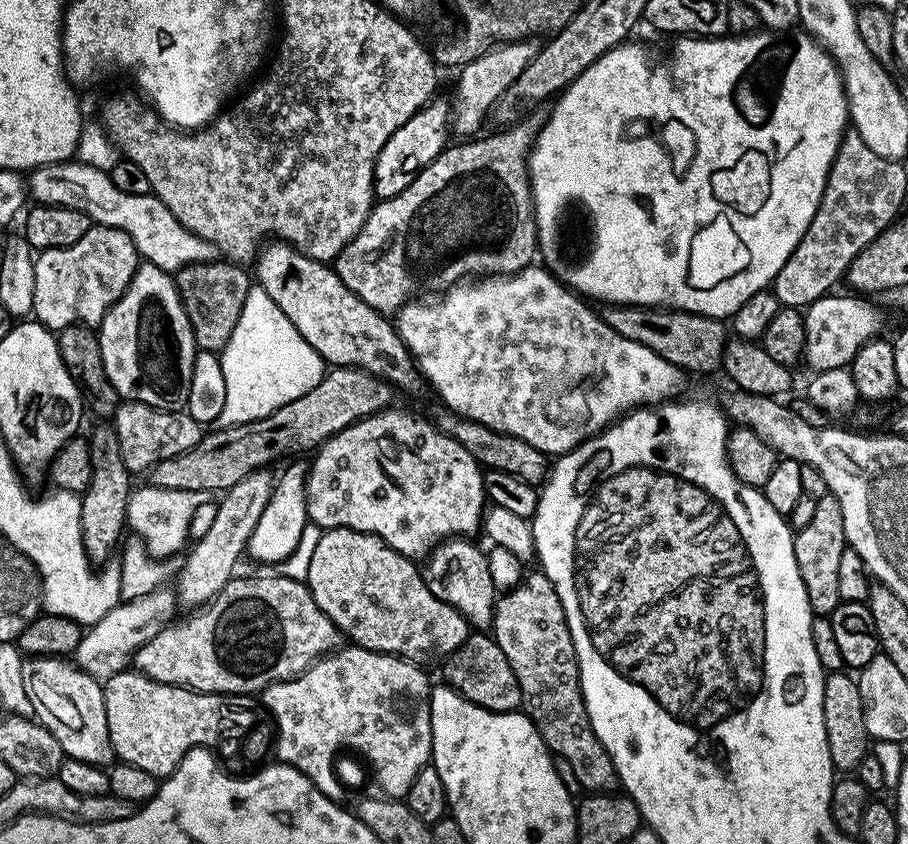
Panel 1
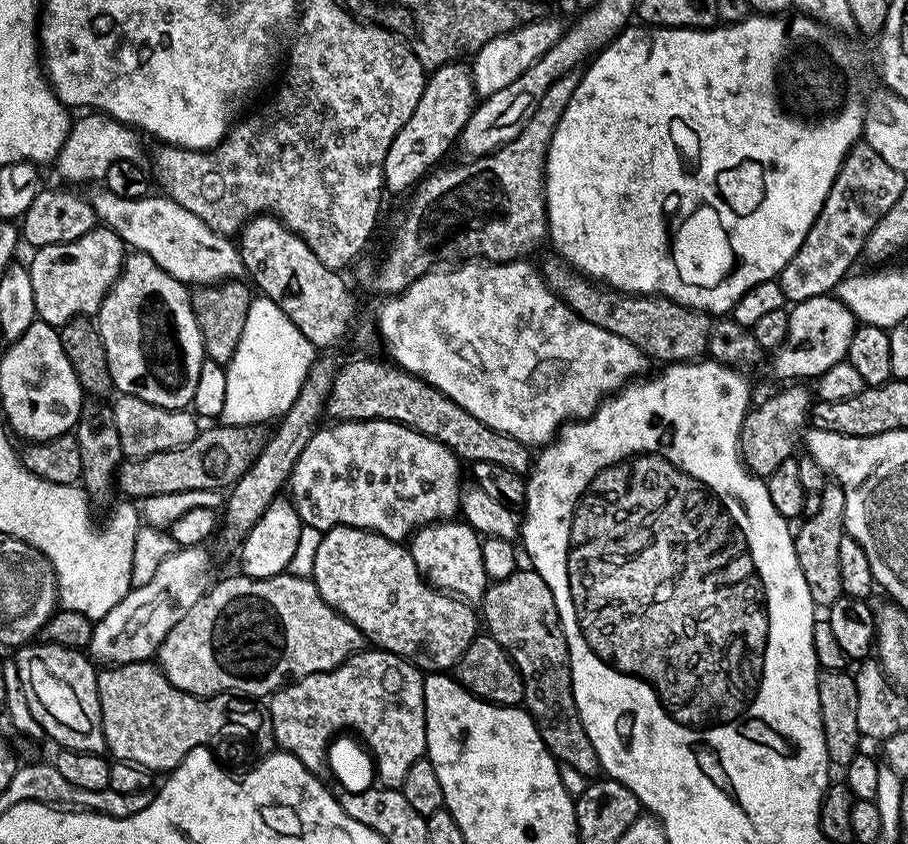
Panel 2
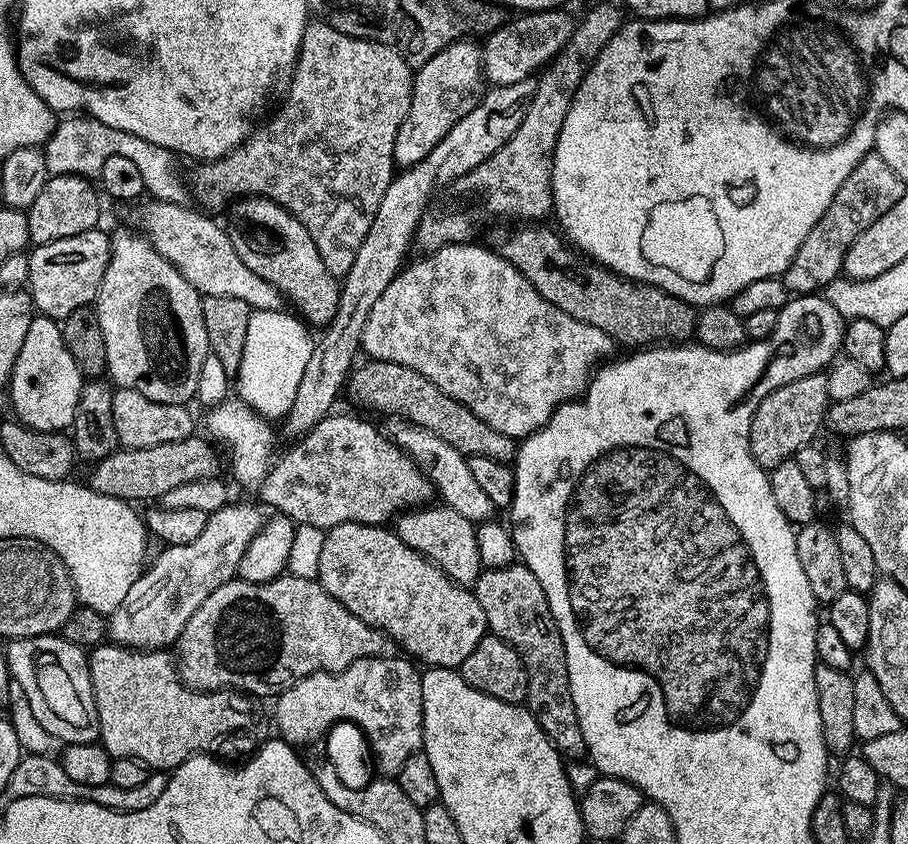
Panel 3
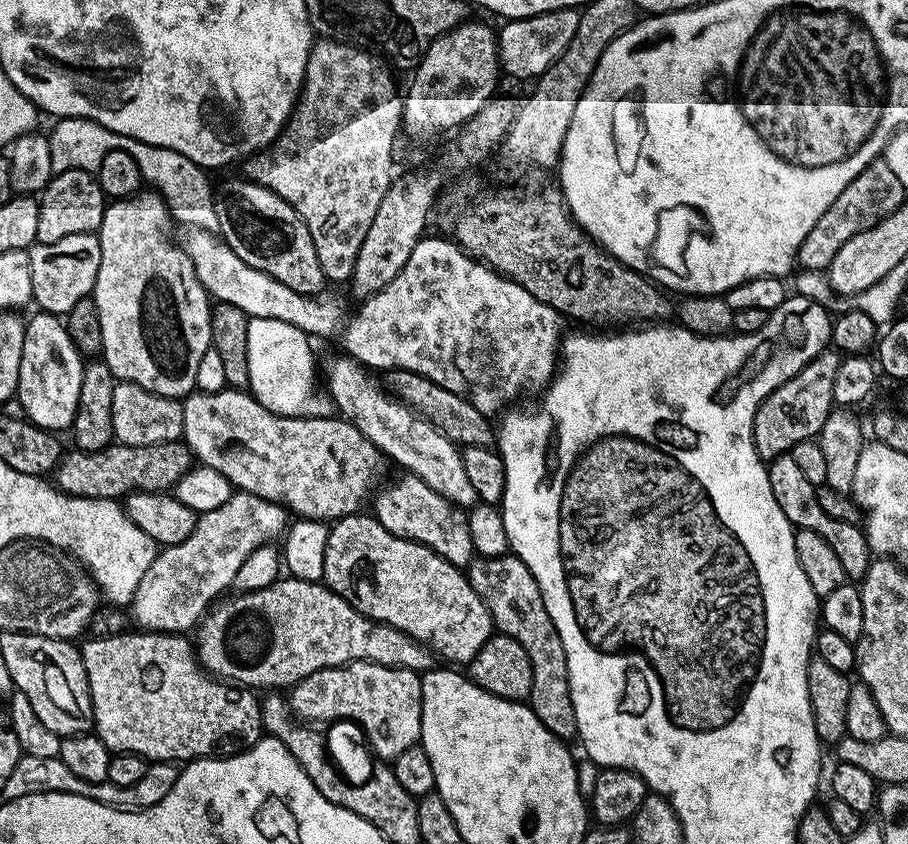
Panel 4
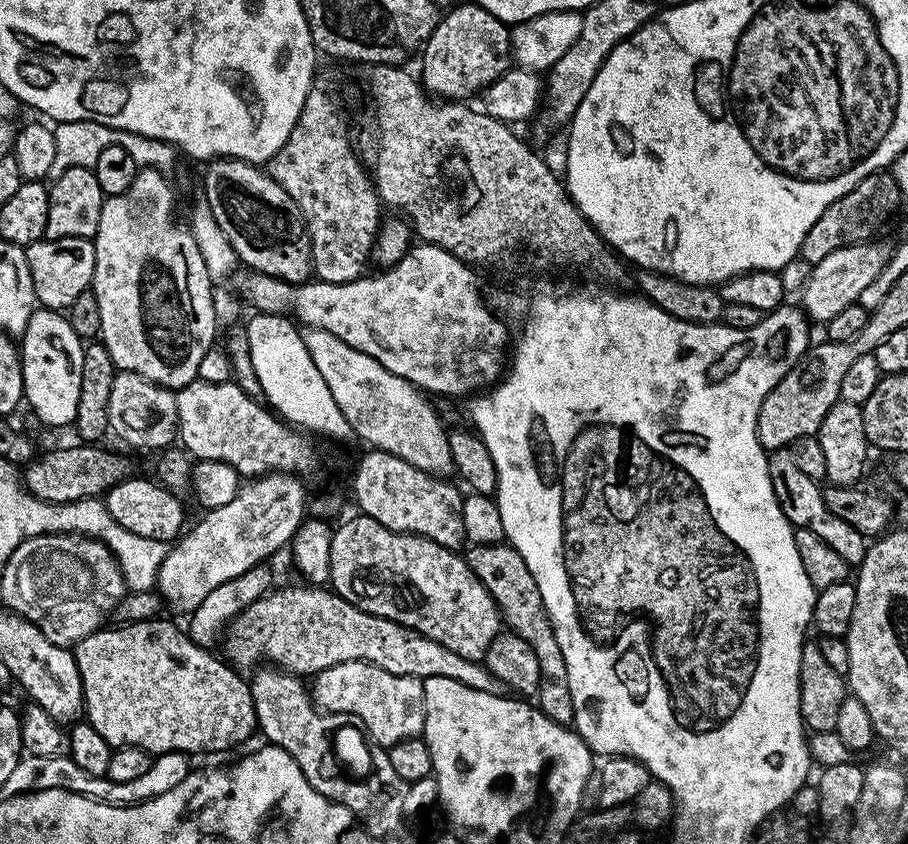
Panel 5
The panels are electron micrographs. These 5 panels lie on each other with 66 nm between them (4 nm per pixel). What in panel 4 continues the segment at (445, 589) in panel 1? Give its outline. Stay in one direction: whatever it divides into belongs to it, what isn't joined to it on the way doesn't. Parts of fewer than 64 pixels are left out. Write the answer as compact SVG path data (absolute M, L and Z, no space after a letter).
M404 474L401 477L401 480L396 480L393 484L385 483L375 493L374 515L378 523L390 530L390 534L398 538L417 540L434 550L434 554L446 558L446 562L450 562L454 567L467 569L474 558L467 511L451 504L442 494L430 490L430 486L426 486L426 482L422 482L417 476Z

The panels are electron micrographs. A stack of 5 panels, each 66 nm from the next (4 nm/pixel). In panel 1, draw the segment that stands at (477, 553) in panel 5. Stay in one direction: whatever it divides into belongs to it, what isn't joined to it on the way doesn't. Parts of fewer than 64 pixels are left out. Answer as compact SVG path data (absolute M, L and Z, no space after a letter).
M529 571L518 586L497 599L490 635L498 642L498 646L502 646L502 654L506 654L506 662L510 662L510 670L514 670L518 678L518 686L522 690L520 708L530 718L530 722L534 722L538 734L542 734L549 752L553 757L566 758L566 763L570 765L570 770L574 770L574 778L578 778L581 789L589 793L613 791L618 784L614 762L610 754L606 754L606 746L598 742L586 714L574 638L570 638L570 626L558 598L558 590L554 590L554 582L550 582L550 578L546 578L543 571L535 571Z

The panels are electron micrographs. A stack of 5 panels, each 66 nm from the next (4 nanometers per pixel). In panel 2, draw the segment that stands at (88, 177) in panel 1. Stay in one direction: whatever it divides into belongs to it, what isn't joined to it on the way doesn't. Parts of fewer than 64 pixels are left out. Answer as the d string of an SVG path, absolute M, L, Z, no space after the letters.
M107 190L91 193L92 208L103 227L112 228L129 249L144 252L166 274L180 280L186 286L212 285L245 275L239 247L229 237L214 231L202 218L182 210L163 194L149 194L142 198L118 198Z

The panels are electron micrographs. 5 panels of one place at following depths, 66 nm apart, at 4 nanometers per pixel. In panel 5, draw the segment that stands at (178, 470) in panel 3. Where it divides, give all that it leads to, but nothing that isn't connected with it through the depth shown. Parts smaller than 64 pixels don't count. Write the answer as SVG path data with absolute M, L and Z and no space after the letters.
M76 442L76 445L73 448L56 448L53 452L48 452L43 456L43 454L37 455L35 458L28 461L26 467L22 472L22 483L25 488L27 488L28 493L32 495L34 498L38 498L39 500L45 500L46 502L50 502L51 504L65 504L66 502L78 502L79 500L90 500L93 498L100 498L107 494L110 489L117 484L118 482L122 482L123 480L129 479L133 475L132 472L132 464L127 460L124 456L119 456L116 452L111 452L108 448L100 448L104 446L97 446L92 442Z

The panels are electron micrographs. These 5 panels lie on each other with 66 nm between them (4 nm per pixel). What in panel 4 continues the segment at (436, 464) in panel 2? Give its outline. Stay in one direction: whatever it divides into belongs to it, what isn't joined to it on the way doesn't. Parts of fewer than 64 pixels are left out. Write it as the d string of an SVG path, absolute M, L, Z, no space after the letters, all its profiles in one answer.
M225 387L223 391L214 393L196 390L193 391L192 395L183 397L182 403L184 405L184 434L182 440L183 443L187 444L188 449L191 450L193 457L203 467L218 470L218 474L226 474L226 478L232 483L233 489L261 496L267 500L272 500L275 504L282 504L289 513L295 514L297 517L305 520L335 522L344 516L355 516L363 509L360 507L363 506L364 499L368 495L369 499L377 491L378 485L381 483L380 475L384 472L384 464L386 465L384 453L378 451L374 446L374 442L370 442L370 438L366 438L366 434L362 434L362 430L358 430L358 426L354 426L349 420L337 418L335 415L332 415L333 417L308 416L304 414L299 416L279 416L270 410L266 410L266 406L259 404L252 396L251 391L237 390L232 387Z

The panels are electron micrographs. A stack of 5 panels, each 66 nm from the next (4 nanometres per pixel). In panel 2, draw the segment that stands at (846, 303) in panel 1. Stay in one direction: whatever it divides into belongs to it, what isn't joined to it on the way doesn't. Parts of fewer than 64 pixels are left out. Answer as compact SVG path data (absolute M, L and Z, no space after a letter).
M829 294L810 298L801 304L792 304L788 312L788 333L784 343L775 349L772 368L784 382L800 382L803 376L818 378L830 366L848 355L850 338L855 334L858 321L842 301Z

